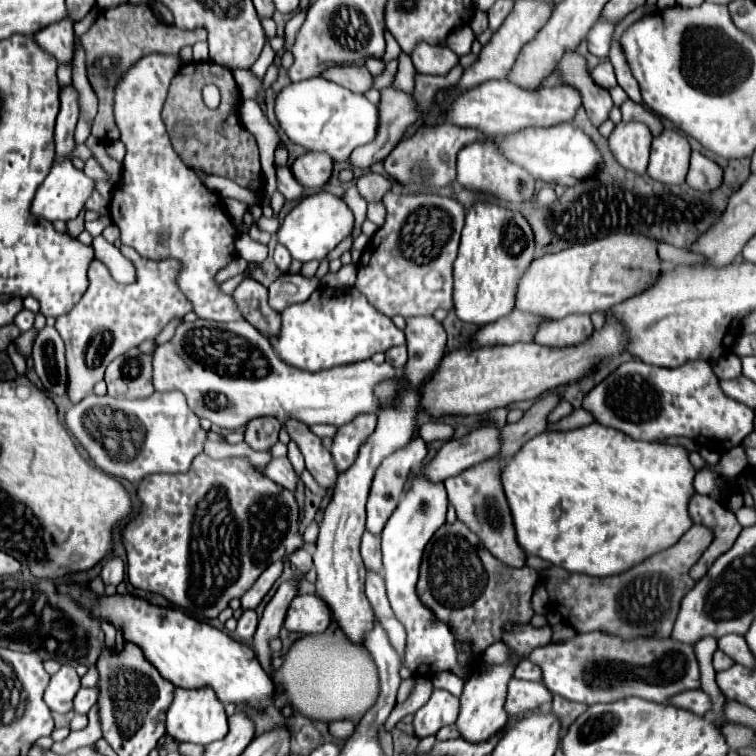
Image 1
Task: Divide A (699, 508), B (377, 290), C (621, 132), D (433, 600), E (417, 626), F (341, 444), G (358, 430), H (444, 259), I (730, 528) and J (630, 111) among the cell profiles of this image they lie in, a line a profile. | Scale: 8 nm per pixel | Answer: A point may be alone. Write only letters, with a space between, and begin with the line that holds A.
A I
B H
C
D
E
F G
J

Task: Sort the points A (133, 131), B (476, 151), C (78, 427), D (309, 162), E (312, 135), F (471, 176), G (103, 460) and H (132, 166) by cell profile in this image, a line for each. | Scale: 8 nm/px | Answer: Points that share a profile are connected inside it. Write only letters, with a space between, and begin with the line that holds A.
A H
B F
C G
D
E

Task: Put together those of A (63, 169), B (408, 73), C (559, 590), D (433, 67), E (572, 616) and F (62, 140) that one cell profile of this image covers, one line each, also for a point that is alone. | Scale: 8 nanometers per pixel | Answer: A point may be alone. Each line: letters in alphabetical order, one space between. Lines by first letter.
A
B
C E
D
F

